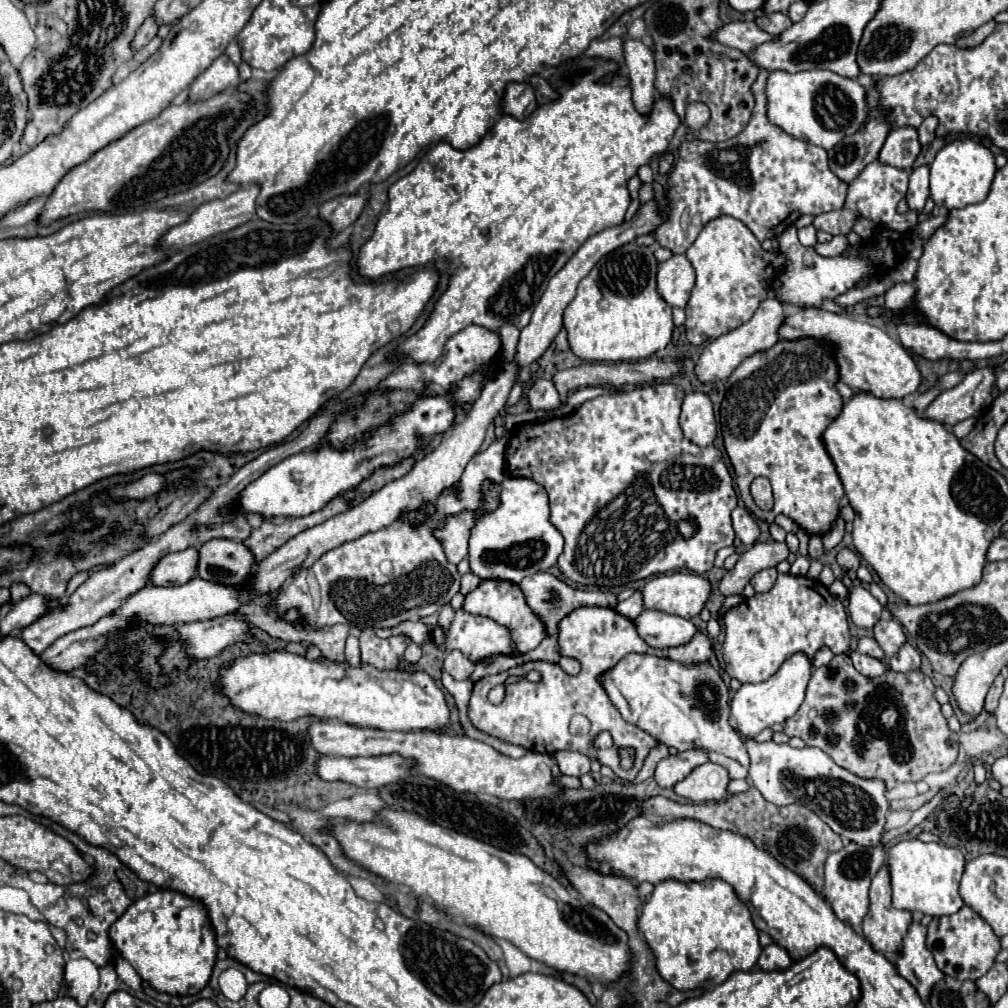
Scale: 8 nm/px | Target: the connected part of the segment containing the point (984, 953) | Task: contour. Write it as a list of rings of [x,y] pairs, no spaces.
[[[962,906],[956,914],[932,918],[932,922],[928,924],[926,946],[932,952],[936,966],[956,980],[978,980],[980,976],[984,976],[984,972],[988,972],[988,968],[992,968],[994,958],[1000,952],[1000,940],[992,932],[990,924],[984,922],[968,906]]]

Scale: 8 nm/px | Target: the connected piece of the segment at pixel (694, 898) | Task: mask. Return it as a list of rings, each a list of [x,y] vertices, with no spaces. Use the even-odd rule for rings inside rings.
[[[668,878],[658,882],[642,908],[638,928],[656,956],[660,976],[678,990],[706,986],[708,974],[748,972],[762,952],[750,910],[724,880],[680,882]]]

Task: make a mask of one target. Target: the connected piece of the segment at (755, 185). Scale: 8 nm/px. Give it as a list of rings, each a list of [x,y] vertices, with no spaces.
[[[760,70],[758,78],[752,84],[752,94],[756,98],[756,106],[752,110],[748,126],[734,138],[724,142],[702,142],[702,140],[686,140],[678,148],[678,160],[668,174],[668,196],[672,198],[670,216],[654,230],[654,238],[662,248],[668,248],[672,254],[684,254],[700,230],[718,216],[732,216],[748,226],[748,230],[764,242],[766,238],[778,238],[786,228],[790,228],[804,214],[822,214],[836,208],[842,208],[848,184],[836,180],[832,172],[828,172],[828,156],[824,148],[816,148],[804,140],[798,140],[786,134],[780,126],[772,124],[766,114],[766,80],[768,70]]]

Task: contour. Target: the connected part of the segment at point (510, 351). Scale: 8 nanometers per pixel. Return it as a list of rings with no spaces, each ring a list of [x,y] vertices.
[[[504,324],[504,328],[500,328],[498,334],[500,334],[500,340],[502,340],[502,354],[510,362],[516,354],[516,344],[518,344],[520,330],[514,324]]]

